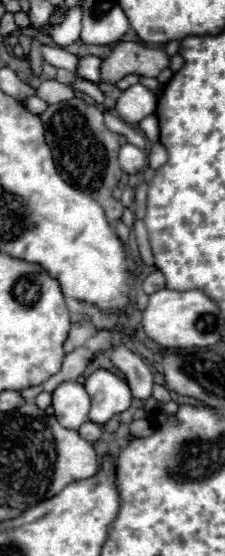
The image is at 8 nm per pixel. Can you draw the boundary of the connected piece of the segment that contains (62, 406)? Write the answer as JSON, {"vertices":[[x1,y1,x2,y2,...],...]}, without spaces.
{"vertices":[[63,382,53,392,53,410,61,426,77,430,89,414,89,396,79,382]]}

